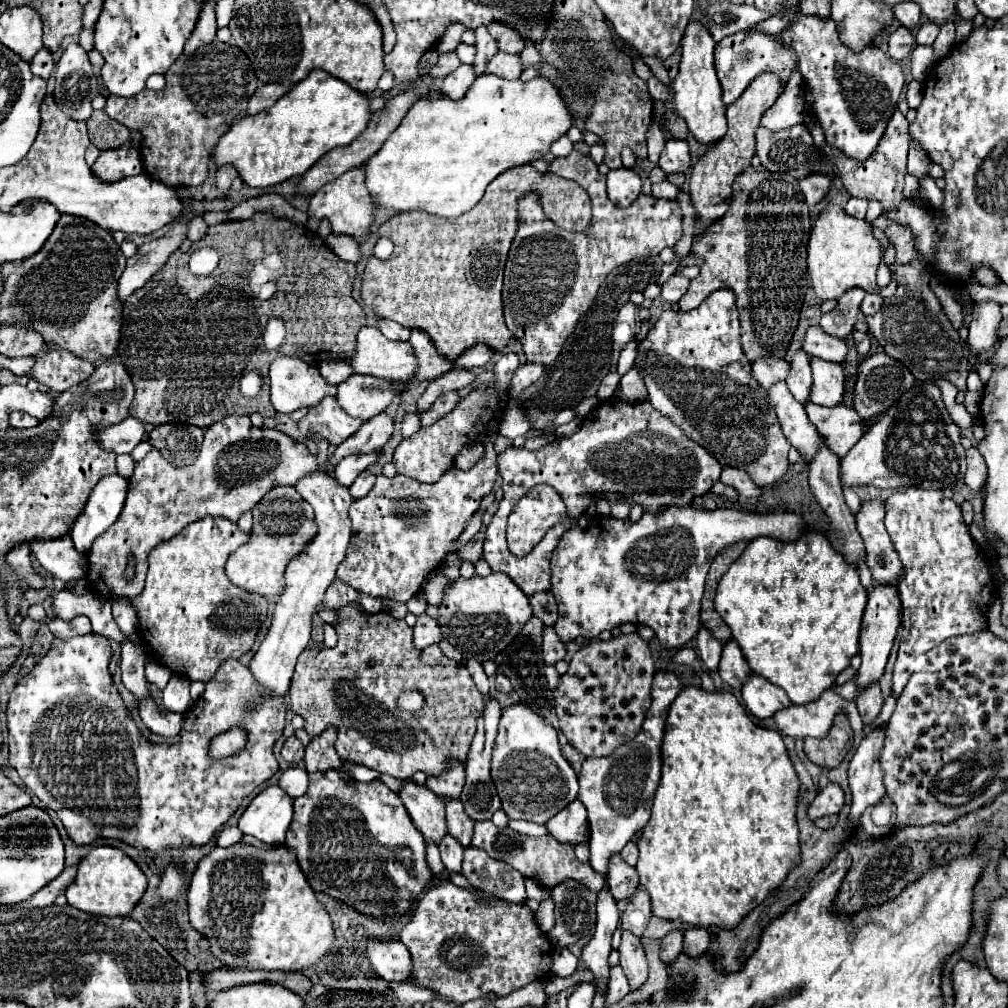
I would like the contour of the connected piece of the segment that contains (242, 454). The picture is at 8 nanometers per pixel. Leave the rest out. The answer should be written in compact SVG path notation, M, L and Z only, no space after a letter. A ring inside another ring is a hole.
M388 413L376 415L358 429L358 435L338 445L334 457L326 461L324 469L316 463L316 457L306 449L304 443L290 439L282 431L256 429L248 417L226 417L214 423L214 427L208 427L204 433L202 451L190 467L172 467L156 449L152 449L142 461L134 465L128 497L118 521L110 525L102 535L98 535L90 551L86 553L88 589L92 591L94 585L96 593L106 599L134 599L144 589L148 553L158 543L172 539L186 525L206 515L238 521L238 517L244 511L252 509L272 487L294 485L302 475L308 475L310 471L330 473L338 465L338 459L342 455L370 453L374 449L380 449L384 443L388 443L392 433L394 417ZM130 555L136 561L136 577L132 583L126 583L122 573Z

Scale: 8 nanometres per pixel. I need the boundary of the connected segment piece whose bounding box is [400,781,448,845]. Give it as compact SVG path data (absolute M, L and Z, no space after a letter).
M414 781L404 783L400 797L424 839L438 845L448 835L444 801L438 799L428 787L420 787Z

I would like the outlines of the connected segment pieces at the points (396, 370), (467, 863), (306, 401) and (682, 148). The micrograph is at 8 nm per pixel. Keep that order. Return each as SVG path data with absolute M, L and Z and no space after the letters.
M364 327L358 333L358 347L352 367L362 375L410 381L418 371L418 361L408 341L394 343L388 341L378 329Z
M464 849L462 875L472 883L472 887L494 893L502 899L520 903L526 901L524 879L510 865L488 857L482 849Z
M278 357L270 365L270 385L272 385L272 405L276 407L278 413L292 413L300 407L314 407L318 405L324 397L334 397L336 395L336 385L328 383L320 373L318 367L304 363L298 357Z
M666 141L658 167L664 169L666 173L688 173L692 167L688 143L686 141Z

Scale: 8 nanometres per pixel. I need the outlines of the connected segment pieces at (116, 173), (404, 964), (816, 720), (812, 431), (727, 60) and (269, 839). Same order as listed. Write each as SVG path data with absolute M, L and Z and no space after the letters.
M122 147L122 151L104 151L92 165L94 177L104 183L114 183L124 177L140 175L144 171L140 151L134 147Z
M368 941L368 947L370 963L382 979L402 983L414 975L410 951L400 941Z
M828 689L816 699L814 703L806 705L790 705L774 715L774 721L780 729L780 733L790 735L790 737L826 737L830 733L832 721L836 715L848 715L852 731L856 735L862 735L862 719L858 715L856 703L842 699L834 689Z
M784 381L770 387L768 401L770 401L770 407L778 415L780 427L782 427L788 443L798 449L800 457L806 463L812 463L820 445L818 445L818 431L810 423L810 419L804 411L804 405L794 399L794 395L790 393L790 389L786 387Z
M740 31L734 35L728 35L726 39L722 39L720 43L716 43L716 73L722 85L722 101L724 105L734 103L744 91L746 87L762 73L774 73L782 85L786 85L786 81L790 79L790 75L796 71L798 65L798 57L794 55L794 51L776 35L766 35L766 33L758 33L758 31Z
M272 785L248 805L238 821L238 827L244 835L252 835L264 843L284 845L292 813L294 801L280 787Z

